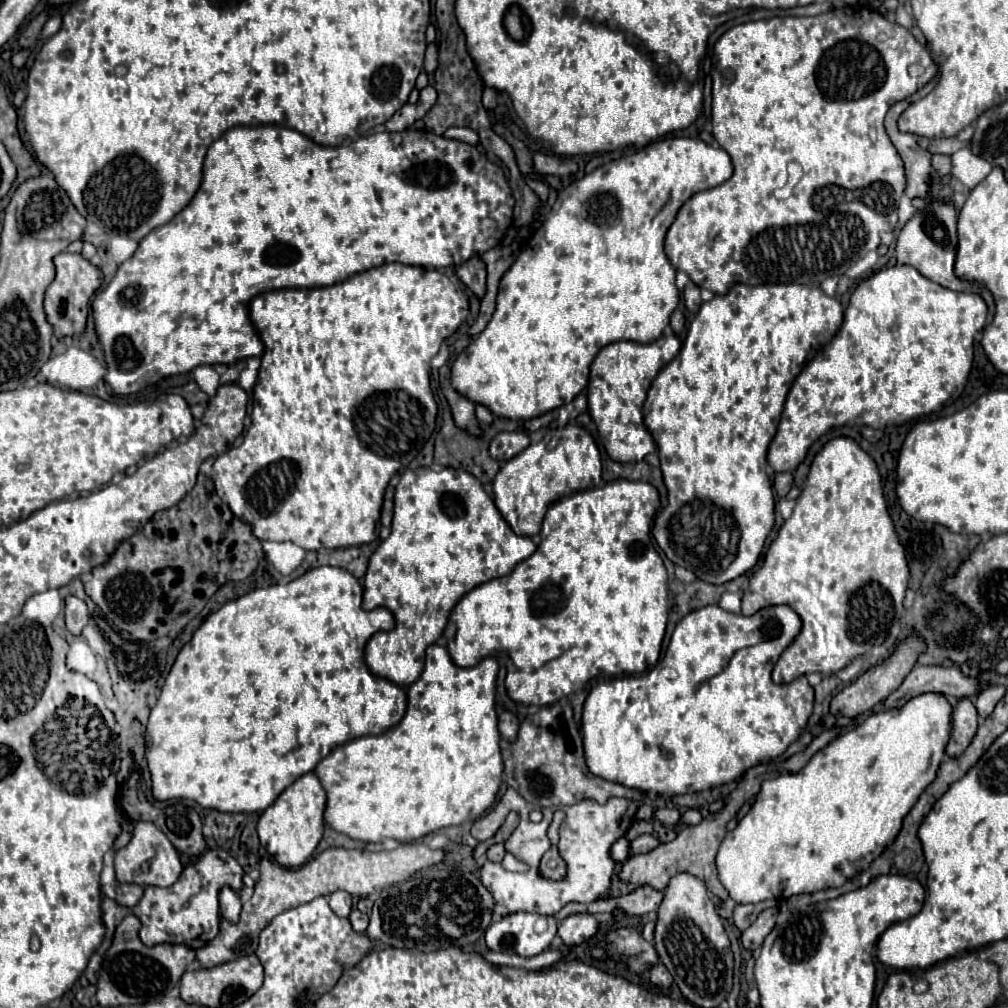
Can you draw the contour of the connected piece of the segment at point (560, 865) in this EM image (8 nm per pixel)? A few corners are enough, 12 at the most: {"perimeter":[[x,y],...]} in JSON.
{"perimeter":[[556,847],[544,853],[538,871],[544,879],[566,877],[566,863]]}

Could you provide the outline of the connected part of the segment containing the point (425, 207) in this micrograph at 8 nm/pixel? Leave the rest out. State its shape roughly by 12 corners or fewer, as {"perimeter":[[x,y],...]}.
{"perimeter":[[424,129],[208,147],[92,301],[130,395],[262,357],[260,293],[448,267],[504,171]]}

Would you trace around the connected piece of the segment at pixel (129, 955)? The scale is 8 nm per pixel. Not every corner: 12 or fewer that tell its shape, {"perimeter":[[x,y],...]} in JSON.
{"perimeter":[[138,919],[116,929],[98,973],[102,1007],[160,1001],[194,949],[146,947]]}

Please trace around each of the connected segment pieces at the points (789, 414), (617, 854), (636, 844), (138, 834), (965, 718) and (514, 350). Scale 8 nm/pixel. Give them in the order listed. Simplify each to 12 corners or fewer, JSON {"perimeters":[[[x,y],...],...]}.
{"perimeters":[[[910,265],[854,289],[768,449],[796,471],[846,421],[883,430],[962,395],[978,293]],[[620,837],[610,857],[622,863],[628,857],[628,841]],[[652,835],[630,841],[630,855],[652,851],[660,841]],[[136,821],[114,855],[116,879],[170,887],[180,855],[154,823]],[[970,699],[954,705],[954,729],[946,753],[962,755],[978,729]],[[670,137],[568,185],[452,387],[506,419],[680,301],[664,237],[732,177]]]}

